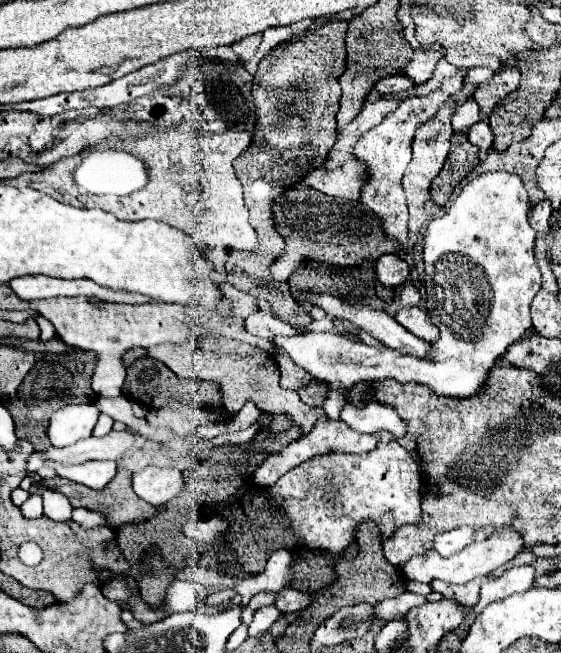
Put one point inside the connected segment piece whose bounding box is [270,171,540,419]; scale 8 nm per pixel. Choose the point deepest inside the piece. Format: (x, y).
(480, 274)

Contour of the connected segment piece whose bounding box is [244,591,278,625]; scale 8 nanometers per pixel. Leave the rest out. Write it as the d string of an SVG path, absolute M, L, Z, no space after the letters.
M256 593L252 599L250 599L250 603L244 607L244 623L246 625L250 625L252 623L252 619L254 619L254 613L258 611L258 609L262 609L262 607L266 607L266 605L274 605L276 603L276 597L278 597L278 593Z

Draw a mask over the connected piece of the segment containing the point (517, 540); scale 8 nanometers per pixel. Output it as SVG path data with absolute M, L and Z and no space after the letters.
M504 525L502 529L496 529L494 533L490 533L486 539L468 545L456 557L444 559L436 551L428 551L424 555L416 555L404 565L404 575L408 579L416 579L416 581L422 581L422 583L430 583L432 579L440 579L440 581L448 581L448 583L468 583L468 581L472 581L472 579L476 579L480 575L488 575L488 571L498 569L504 561L514 559L516 553L522 547L524 547L522 533L518 529L514 529L512 525Z

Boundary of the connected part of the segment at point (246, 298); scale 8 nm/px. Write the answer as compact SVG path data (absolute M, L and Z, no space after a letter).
M220 283L220 287L222 287L222 293L234 303L234 309L236 309L234 315L236 317L246 317L246 315L250 315L256 309L256 301L252 299L252 295L236 289L230 283Z

